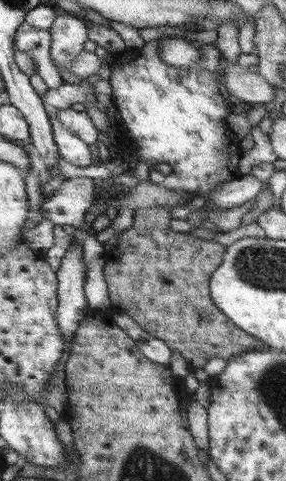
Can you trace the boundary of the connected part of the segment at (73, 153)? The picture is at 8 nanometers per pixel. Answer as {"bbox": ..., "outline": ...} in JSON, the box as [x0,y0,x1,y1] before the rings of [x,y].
{"bbox":[51,118,93,167],"outline":[[[51,118],[54,142],[60,154],[61,161],[70,162],[73,166],[88,167],[93,164],[91,148],[75,134],[66,129],[56,118]]]}

